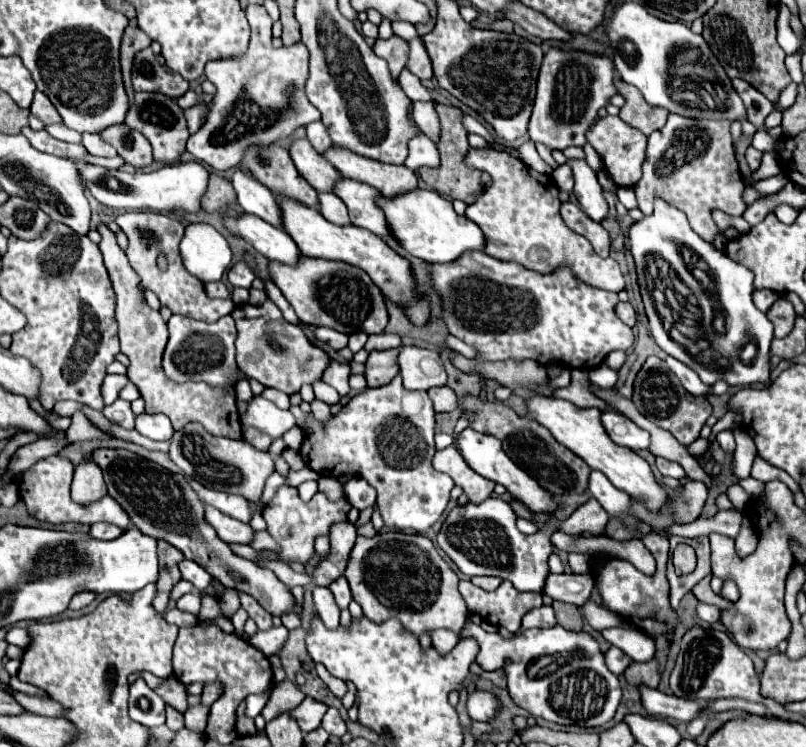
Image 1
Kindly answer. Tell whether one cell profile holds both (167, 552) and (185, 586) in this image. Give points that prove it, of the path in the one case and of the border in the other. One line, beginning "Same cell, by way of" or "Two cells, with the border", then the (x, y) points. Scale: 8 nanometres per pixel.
Two cells, with the border (170, 603), (169, 593), (171, 592), (171, 589), (182, 578)

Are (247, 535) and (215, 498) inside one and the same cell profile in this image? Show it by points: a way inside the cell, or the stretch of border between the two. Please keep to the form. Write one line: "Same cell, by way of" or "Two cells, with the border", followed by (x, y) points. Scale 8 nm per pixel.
Two cells, with the border (204, 504), (216, 507), (219, 511), (249, 524)

